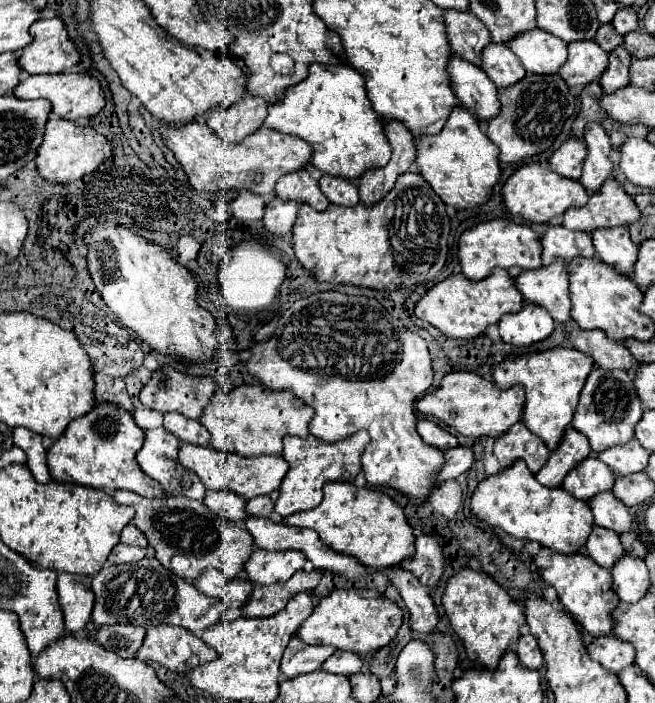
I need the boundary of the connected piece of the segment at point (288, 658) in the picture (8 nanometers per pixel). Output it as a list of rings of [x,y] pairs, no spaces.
[[[294,635],[284,651],[280,671],[292,679],[302,673],[312,673],[316,671],[336,649],[334,647],[310,647],[302,643],[298,635]]]

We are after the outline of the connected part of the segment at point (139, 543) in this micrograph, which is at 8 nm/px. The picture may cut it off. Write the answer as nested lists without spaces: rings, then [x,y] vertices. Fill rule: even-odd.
[[[132,523],[126,525],[126,527],[122,529],[122,533],[120,533],[120,541],[126,543],[126,545],[136,545],[136,547],[146,547],[146,545],[148,545],[146,537],[144,537]]]

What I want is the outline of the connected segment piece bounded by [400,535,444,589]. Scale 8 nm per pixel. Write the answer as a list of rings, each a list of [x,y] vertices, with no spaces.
[[[420,535],[414,541],[414,555],[402,561],[400,565],[408,571],[412,571],[422,585],[434,589],[440,581],[442,569],[444,569],[444,555],[440,545],[432,535]]]

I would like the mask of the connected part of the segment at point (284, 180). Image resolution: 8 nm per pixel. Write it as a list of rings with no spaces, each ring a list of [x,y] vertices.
[[[298,169],[298,173],[286,173],[286,177],[280,177],[276,183],[276,195],[280,199],[310,203],[316,211],[324,211],[328,205],[328,199],[308,169]]]

